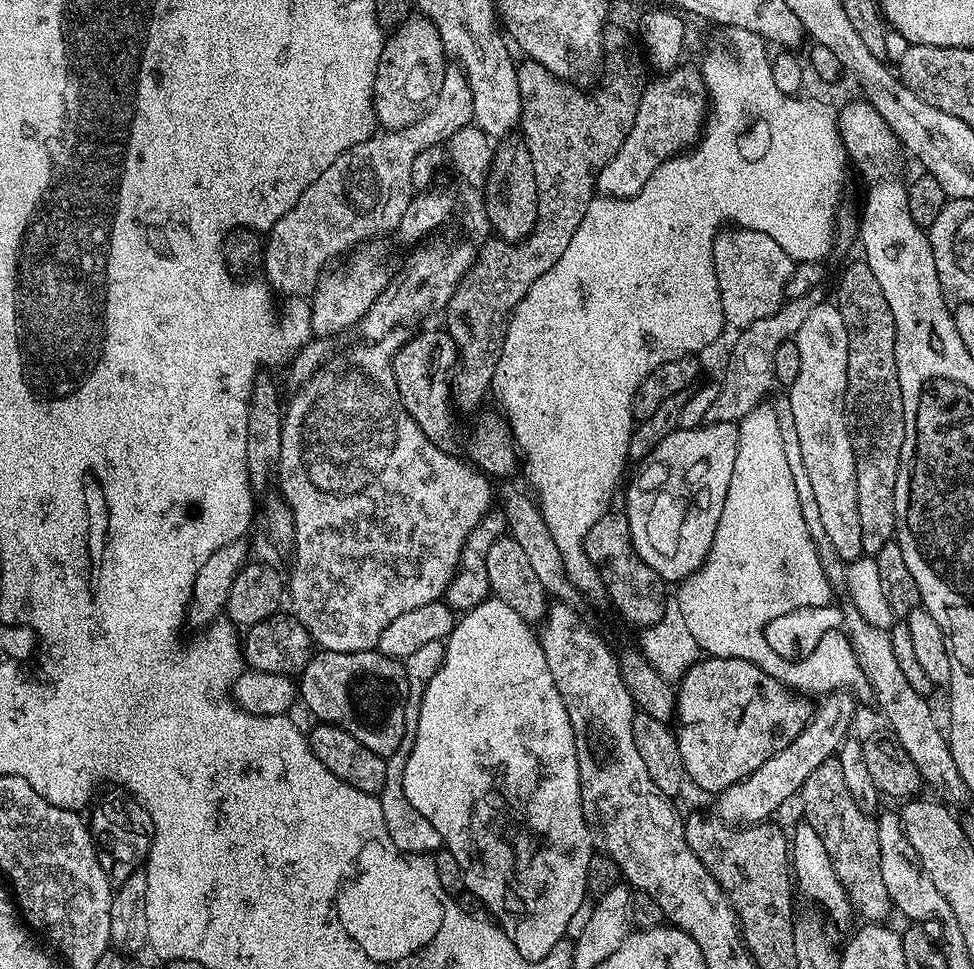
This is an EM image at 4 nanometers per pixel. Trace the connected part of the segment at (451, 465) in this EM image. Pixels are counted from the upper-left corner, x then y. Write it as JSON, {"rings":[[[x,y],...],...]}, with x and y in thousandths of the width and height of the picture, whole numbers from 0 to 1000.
{"rings":[[[410,342],[399,344],[390,351],[370,353],[367,359],[357,359],[353,364],[342,366],[336,374],[330,376],[328,382],[314,395],[303,401],[304,410],[295,414],[290,428],[290,464],[285,480],[285,495],[287,491],[286,511],[291,512],[300,528],[302,541],[302,569],[300,574],[300,599],[295,600],[294,611],[300,615],[299,635],[305,642],[314,646],[321,662],[334,673],[377,673],[386,669],[386,664],[392,650],[405,642],[417,630],[429,630],[429,625],[449,622],[457,614],[460,603],[467,594],[471,584],[472,569],[474,569],[479,552],[494,535],[506,523],[505,504],[502,492],[488,482],[482,481],[475,474],[467,475],[463,465],[452,462],[421,431],[415,422],[415,416],[405,394],[402,370],[413,354]]]}

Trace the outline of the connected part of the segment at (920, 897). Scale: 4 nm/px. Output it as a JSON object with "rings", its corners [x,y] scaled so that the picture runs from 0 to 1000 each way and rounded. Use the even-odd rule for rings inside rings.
{"rings":[[[919,837],[902,839],[899,846],[901,857],[901,881],[906,894],[906,910],[910,914],[910,923],[914,927],[917,938],[932,948],[932,951],[971,951],[977,949],[977,937],[963,923],[959,910],[955,910],[953,901],[945,893],[940,879],[934,873],[934,869],[928,860],[928,853],[924,851],[923,841]]]}

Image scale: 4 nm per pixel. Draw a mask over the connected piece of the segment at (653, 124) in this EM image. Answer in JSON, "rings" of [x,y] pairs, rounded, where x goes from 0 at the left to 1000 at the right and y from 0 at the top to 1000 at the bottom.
{"rings":[[[699,68],[691,74],[672,79],[675,83],[662,86],[661,96],[655,105],[655,118],[651,118],[651,130],[643,138],[643,147],[618,171],[612,181],[612,196],[615,201],[627,202],[629,206],[646,206],[654,202],[663,192],[667,180],[690,161],[697,161],[718,146],[729,115],[727,94],[723,80],[714,69]]]}

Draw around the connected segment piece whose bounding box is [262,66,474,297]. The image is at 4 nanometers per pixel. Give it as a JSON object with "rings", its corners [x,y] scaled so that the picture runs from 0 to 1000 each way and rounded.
{"rings":[[[457,69],[454,93],[450,93],[448,107],[441,109],[439,117],[421,130],[394,134],[389,138],[383,138],[376,147],[368,147],[368,151],[359,151],[359,155],[343,163],[343,167],[339,167],[339,171],[335,171],[331,180],[326,180],[326,188],[314,192],[310,204],[306,204],[306,208],[302,208],[302,213],[294,217],[294,221],[290,221],[290,225],[285,225],[285,229],[281,229],[281,233],[275,236],[273,247],[270,249],[269,273],[270,283],[275,284],[274,292],[284,302],[292,301],[293,307],[315,307],[328,292],[331,282],[337,277],[335,275],[340,268],[345,268],[348,264],[348,268],[356,265],[359,258],[377,253],[377,248],[382,248],[393,239],[401,240],[407,236],[425,201],[423,193],[425,163],[429,163],[433,155],[459,150],[461,142],[470,138],[474,130],[486,127],[486,118],[487,105],[479,78],[471,69]]]}

